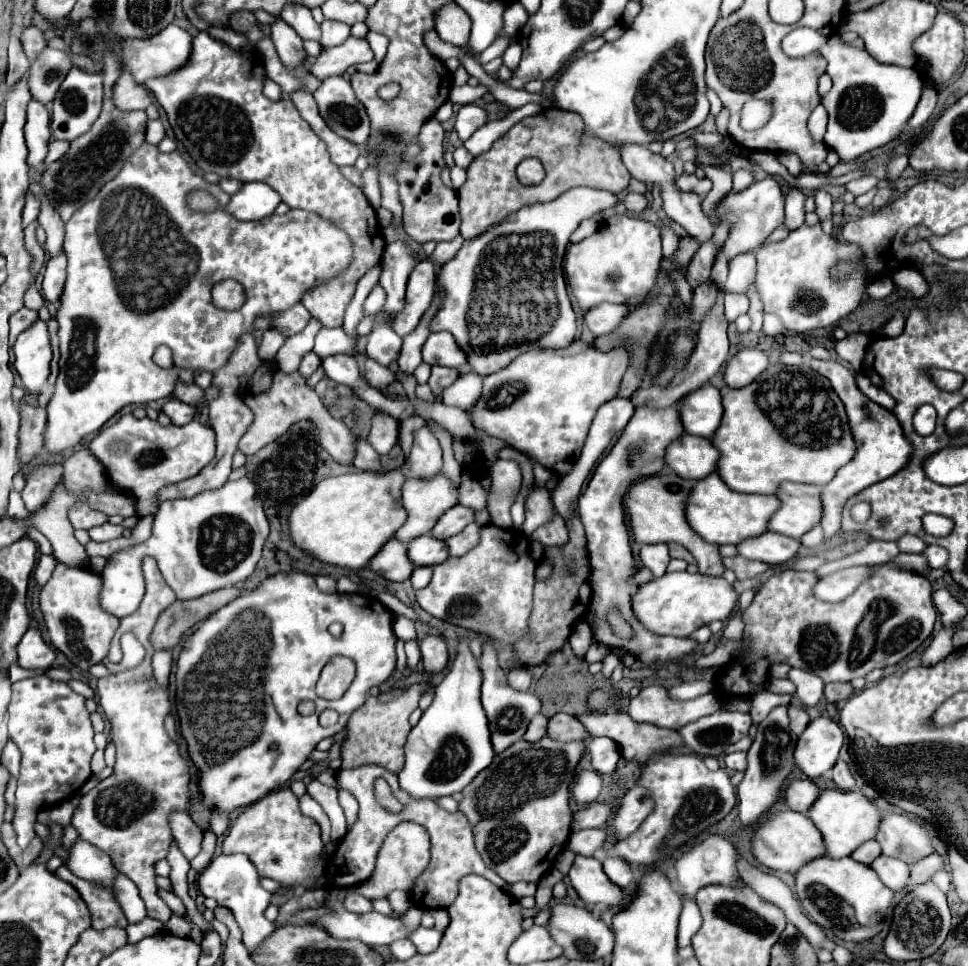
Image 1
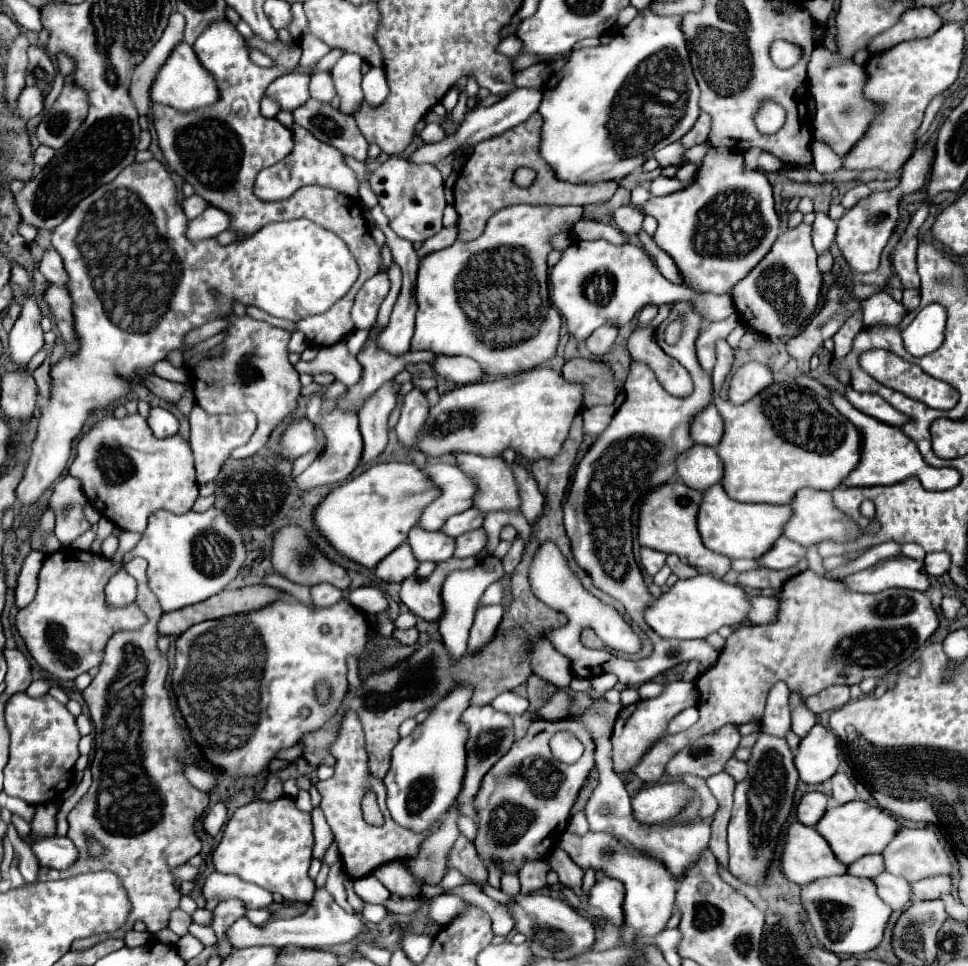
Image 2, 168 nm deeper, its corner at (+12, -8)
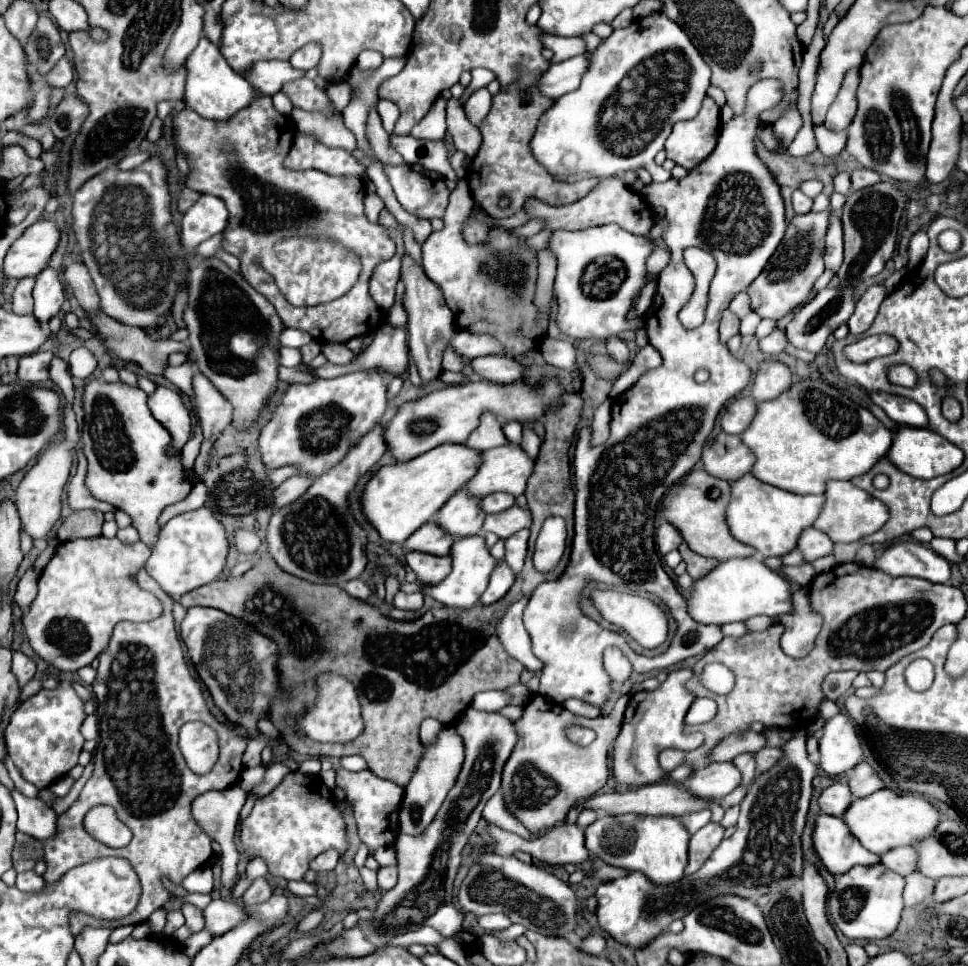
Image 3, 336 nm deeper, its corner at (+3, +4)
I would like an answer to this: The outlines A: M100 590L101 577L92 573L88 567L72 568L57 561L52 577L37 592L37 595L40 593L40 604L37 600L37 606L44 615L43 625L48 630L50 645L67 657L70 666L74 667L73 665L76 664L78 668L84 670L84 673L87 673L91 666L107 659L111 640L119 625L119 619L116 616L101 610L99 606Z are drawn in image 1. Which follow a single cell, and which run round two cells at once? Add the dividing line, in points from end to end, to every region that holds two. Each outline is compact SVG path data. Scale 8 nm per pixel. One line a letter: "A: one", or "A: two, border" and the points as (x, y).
A: one

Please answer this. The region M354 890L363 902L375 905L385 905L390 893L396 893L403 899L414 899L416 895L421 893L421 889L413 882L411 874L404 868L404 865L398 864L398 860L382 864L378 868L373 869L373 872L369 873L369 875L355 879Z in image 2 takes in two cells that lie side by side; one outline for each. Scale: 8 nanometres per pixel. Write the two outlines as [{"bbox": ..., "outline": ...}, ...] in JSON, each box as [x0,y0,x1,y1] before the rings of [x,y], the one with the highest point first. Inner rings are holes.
[{"bbox":[372,860,421,899],"outline":[[[398,860],[378,866],[373,869],[372,874],[389,892],[396,893],[400,898],[414,899],[421,893],[421,889],[413,882],[411,874],[404,865],[398,864]]]},{"bbox":[354,873,391,905],"outline":[[[372,873],[363,878],[355,879],[354,890],[363,902],[375,905],[385,905],[391,893]]]}]

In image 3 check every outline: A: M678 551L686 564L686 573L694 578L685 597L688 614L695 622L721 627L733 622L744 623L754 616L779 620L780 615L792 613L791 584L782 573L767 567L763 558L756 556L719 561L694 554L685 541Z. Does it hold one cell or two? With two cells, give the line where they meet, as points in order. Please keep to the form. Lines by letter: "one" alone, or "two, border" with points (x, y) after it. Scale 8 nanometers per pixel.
A: two, border (720, 563), (703, 576), (694, 580)

